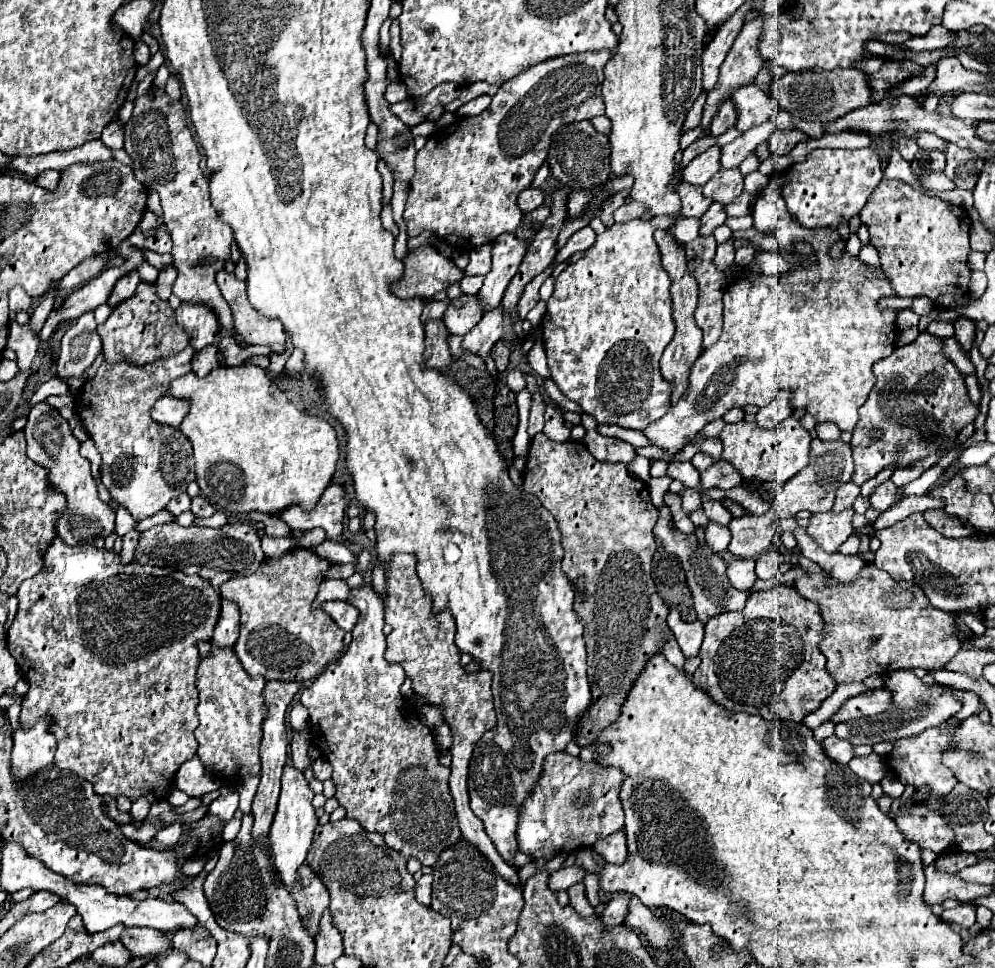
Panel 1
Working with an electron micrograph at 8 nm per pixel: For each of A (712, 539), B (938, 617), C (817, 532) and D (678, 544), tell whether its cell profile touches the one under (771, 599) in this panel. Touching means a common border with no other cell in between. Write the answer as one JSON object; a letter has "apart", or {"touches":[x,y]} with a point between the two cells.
{"A":"apart","B":{"touches":[822,630]},"C":"apart","D":{"touches":[731,610]}}

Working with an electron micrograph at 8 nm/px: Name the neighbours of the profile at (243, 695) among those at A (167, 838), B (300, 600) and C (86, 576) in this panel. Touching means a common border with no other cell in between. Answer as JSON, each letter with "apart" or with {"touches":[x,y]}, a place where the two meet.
{"A":"apart","B":{"touches":[245,670]},"C":{"touches":[197,705]}}

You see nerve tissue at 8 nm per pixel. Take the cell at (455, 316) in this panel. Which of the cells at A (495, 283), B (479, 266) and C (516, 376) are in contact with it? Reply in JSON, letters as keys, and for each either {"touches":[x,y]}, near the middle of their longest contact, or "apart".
{"A":{"touches":[480,303]},"B":"apart","C":"apart"}

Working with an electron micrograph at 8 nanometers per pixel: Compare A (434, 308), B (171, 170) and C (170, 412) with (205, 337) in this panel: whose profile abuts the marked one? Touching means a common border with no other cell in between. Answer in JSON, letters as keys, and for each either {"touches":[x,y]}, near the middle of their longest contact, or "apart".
{"A":"apart","B":{"touches":[209,308]},"C":"apart"}

